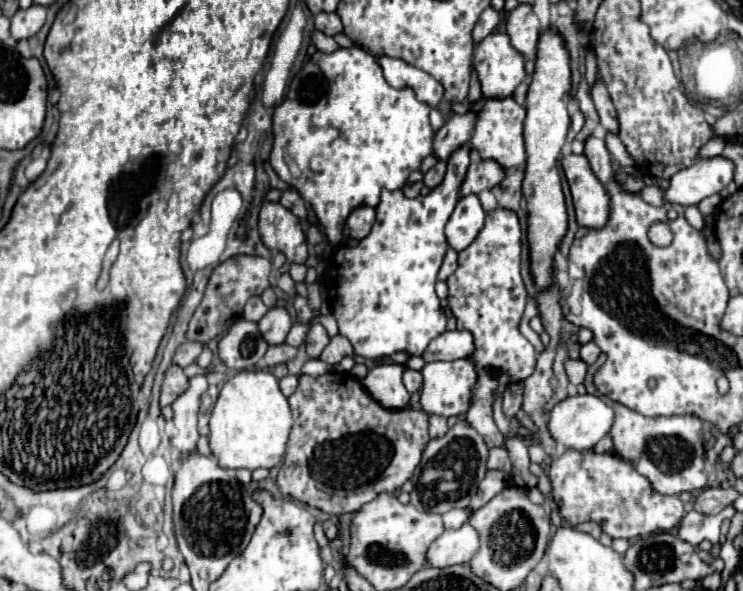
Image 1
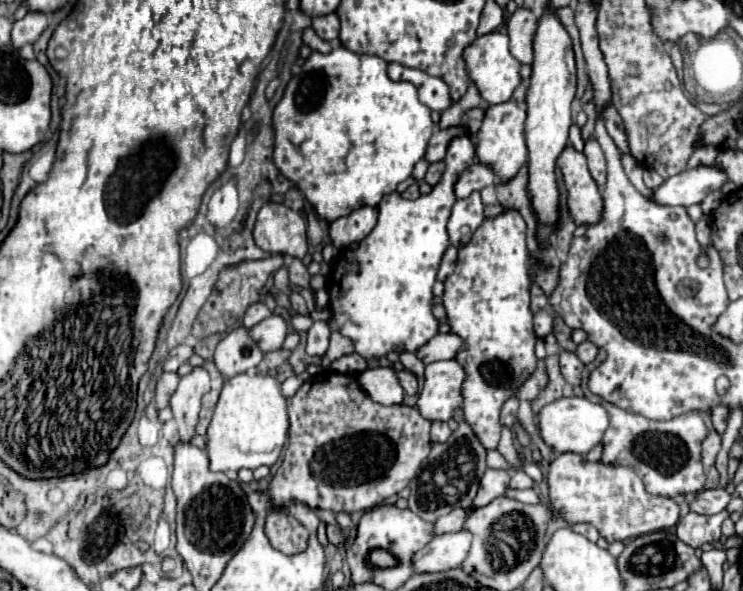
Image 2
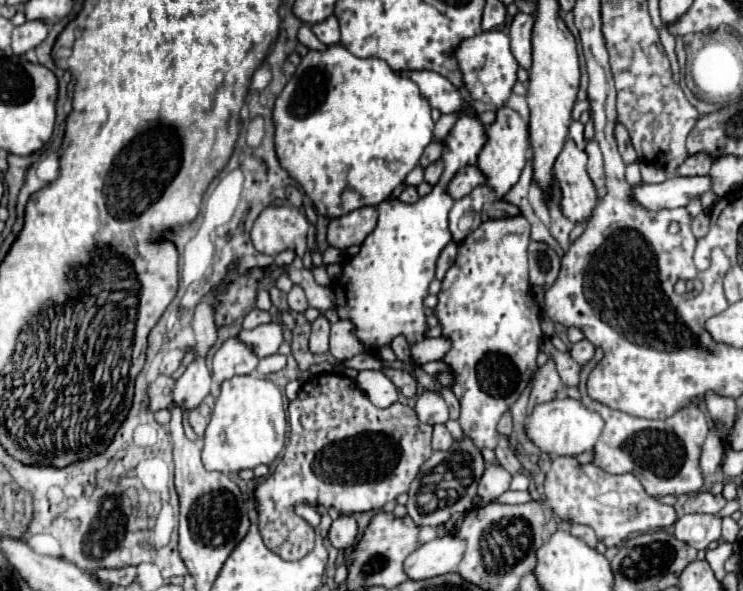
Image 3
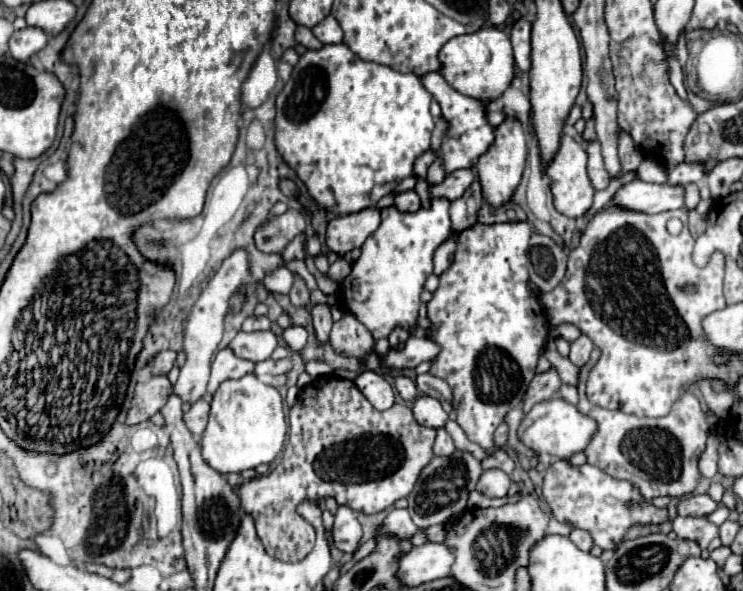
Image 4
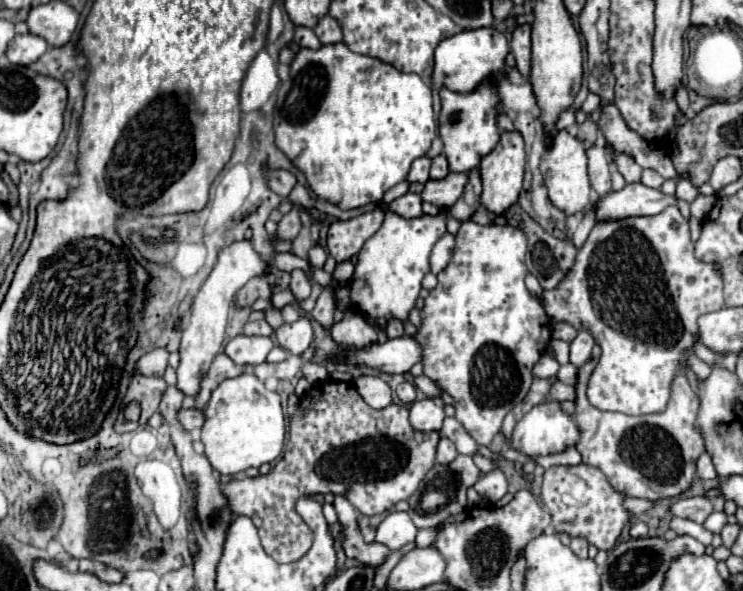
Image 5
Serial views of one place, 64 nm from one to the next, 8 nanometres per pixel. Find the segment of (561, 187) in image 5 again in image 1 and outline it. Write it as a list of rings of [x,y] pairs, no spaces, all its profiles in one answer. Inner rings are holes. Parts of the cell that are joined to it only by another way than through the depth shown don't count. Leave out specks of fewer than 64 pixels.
[[[568,154],[562,158],[562,168],[572,190],[578,226],[602,228],[610,216],[610,196],[604,184],[594,176],[584,154]]]

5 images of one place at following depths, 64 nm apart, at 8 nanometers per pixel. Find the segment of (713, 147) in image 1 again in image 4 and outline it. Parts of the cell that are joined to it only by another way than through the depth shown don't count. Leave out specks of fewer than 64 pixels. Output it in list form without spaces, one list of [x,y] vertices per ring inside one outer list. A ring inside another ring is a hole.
[[[682,162],[668,174],[670,184],[686,184],[686,182],[698,182],[706,176],[706,168],[700,162]]]

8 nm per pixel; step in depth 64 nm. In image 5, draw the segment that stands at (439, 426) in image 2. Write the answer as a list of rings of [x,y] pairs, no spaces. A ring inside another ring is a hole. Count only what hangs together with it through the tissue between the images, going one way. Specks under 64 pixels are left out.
[[[440,436],[440,442],[438,442],[438,448],[436,448],[436,460],[440,462],[440,464],[450,464],[454,458],[456,458],[456,448],[454,448],[454,444],[452,444],[452,440],[448,440],[448,438],[444,438],[444,436]]]

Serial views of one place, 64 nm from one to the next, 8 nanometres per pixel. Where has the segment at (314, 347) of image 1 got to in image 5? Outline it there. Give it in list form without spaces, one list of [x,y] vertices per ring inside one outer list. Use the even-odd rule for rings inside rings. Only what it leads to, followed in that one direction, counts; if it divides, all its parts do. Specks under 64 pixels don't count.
[[[324,288],[320,298],[316,300],[316,306],[312,310],[312,318],[326,330],[332,328],[334,320],[332,320],[332,314],[334,314],[334,288]]]

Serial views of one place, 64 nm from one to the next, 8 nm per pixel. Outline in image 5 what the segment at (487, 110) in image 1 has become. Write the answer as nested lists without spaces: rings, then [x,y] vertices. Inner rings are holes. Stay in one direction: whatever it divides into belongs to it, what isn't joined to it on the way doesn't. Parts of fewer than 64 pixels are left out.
[[[518,130],[514,132],[502,132],[500,142],[496,148],[484,156],[478,164],[478,172],[482,178],[482,198],[480,204],[488,208],[490,212],[504,214],[512,204],[516,204],[518,194],[522,190],[522,176],[524,176],[524,166],[526,166],[526,152],[524,152],[524,138]]]

